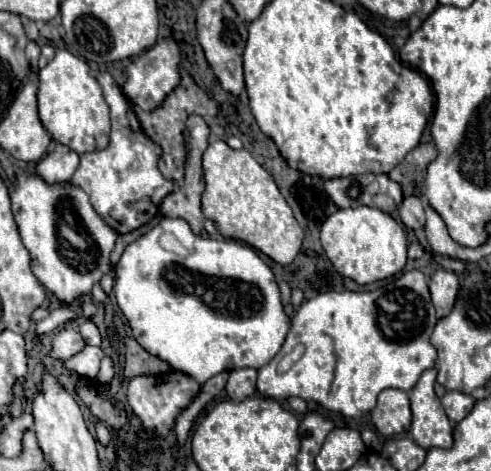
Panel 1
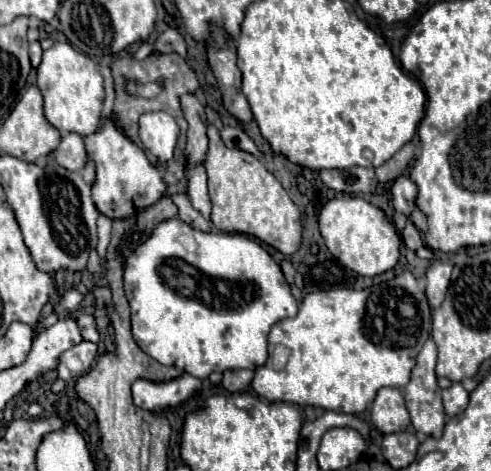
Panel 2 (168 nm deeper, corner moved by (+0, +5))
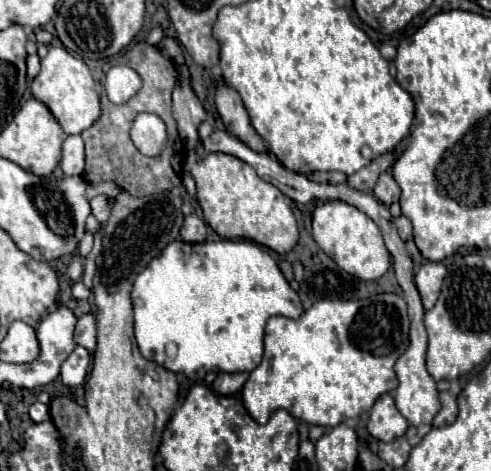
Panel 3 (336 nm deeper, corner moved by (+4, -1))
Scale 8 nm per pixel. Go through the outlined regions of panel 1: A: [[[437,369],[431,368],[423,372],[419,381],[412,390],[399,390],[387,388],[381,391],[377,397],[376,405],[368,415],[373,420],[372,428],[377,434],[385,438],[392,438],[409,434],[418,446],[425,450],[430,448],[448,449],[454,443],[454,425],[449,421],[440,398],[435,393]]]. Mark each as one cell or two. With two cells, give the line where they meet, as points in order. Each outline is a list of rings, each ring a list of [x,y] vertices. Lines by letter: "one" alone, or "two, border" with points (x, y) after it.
A: two, border (408, 391), (407, 395), (411, 413), (409, 433)

